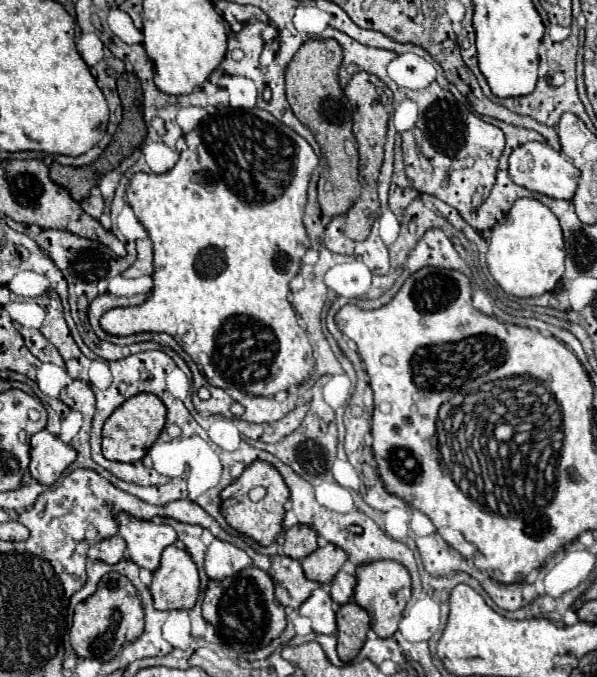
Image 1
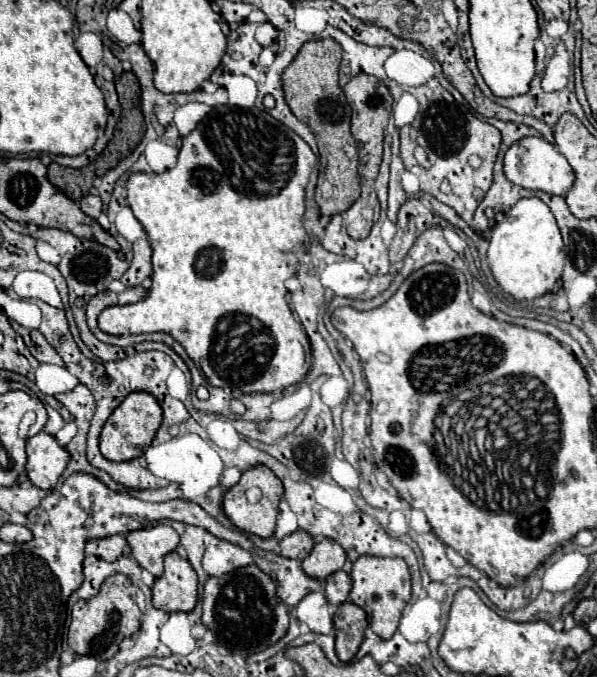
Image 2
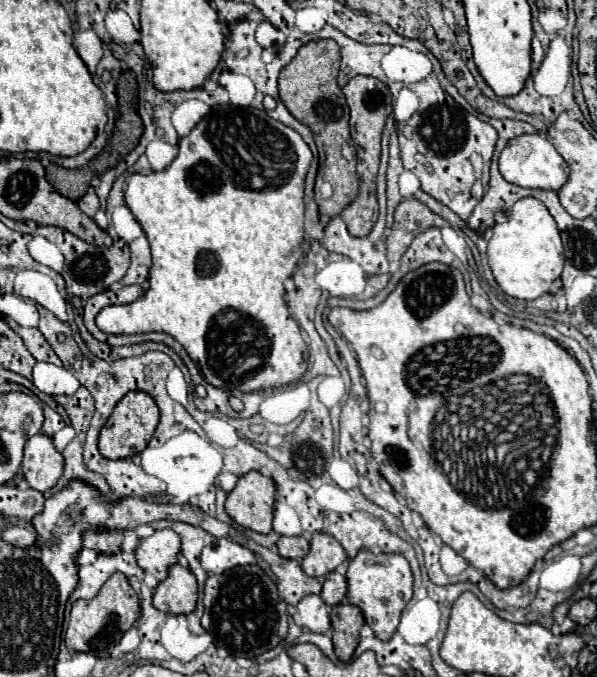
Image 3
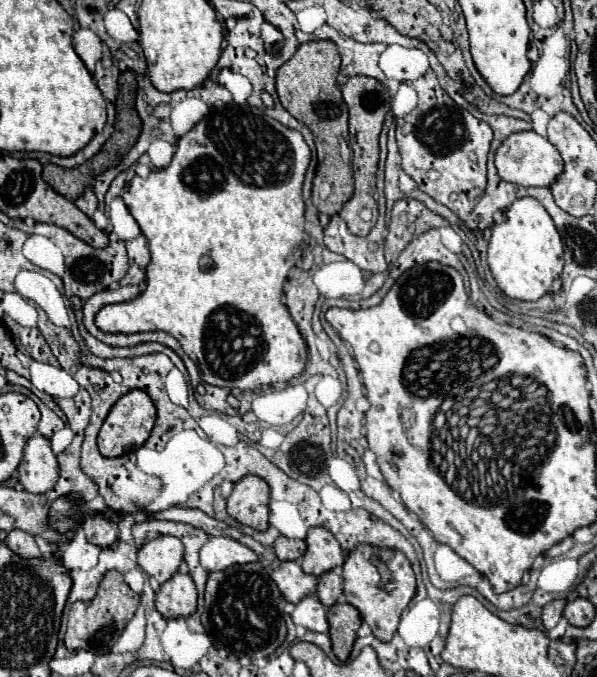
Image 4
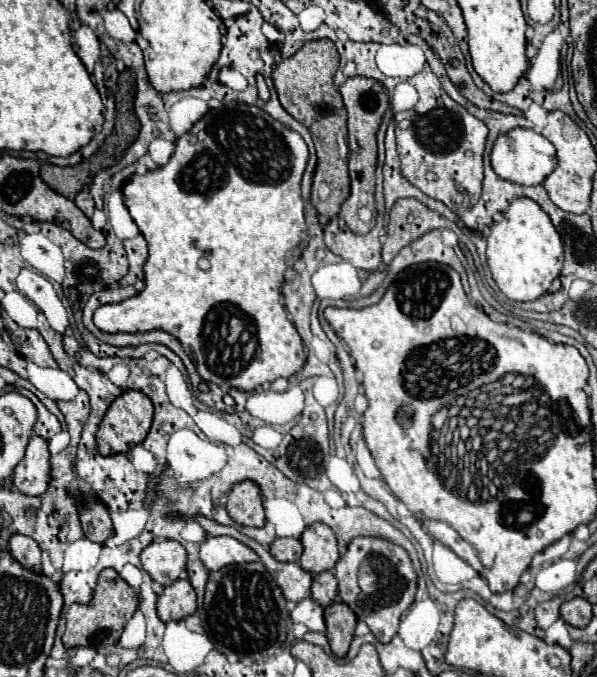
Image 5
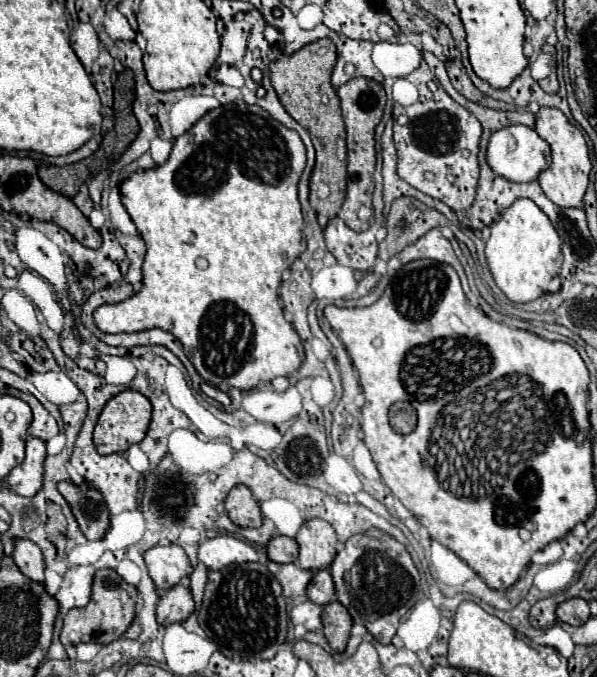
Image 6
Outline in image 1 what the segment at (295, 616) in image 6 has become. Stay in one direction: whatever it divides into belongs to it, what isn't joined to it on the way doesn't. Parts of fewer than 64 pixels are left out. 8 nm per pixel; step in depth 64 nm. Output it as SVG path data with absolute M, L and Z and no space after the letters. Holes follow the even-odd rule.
M322 588L314 590L310 598L300 606L300 616L312 620L312 630L318 634L336 634L336 620L334 620L334 602L330 594Z

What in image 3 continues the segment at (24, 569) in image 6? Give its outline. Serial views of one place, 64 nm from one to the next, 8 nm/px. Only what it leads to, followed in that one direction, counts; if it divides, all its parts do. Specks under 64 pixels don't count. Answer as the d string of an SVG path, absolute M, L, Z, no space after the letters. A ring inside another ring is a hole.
M12 526L2 532L2 540L6 540L12 546L20 548L34 548L36 546L36 532L32 526Z

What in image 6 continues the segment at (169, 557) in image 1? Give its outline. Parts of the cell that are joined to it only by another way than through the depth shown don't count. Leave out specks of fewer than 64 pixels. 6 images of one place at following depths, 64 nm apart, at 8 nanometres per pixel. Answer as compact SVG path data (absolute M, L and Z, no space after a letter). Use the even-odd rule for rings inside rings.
M178 584L160 598L158 608L156 608L156 620L162 626L168 626L174 622L184 622L192 612L194 612L192 594L188 588Z

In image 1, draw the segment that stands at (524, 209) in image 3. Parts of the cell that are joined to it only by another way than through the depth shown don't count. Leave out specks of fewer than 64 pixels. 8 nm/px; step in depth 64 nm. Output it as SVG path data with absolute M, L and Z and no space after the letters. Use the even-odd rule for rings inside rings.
M520 198L506 214L506 220L498 226L492 230L486 262L500 288L518 298L532 298L552 292L564 272L566 256L562 230L552 210L536 198Z

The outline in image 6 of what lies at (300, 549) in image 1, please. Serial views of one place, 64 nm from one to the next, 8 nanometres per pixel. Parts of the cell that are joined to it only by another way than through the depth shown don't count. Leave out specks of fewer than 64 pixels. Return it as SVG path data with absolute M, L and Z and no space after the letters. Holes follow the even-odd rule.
M274 536L266 546L268 558L272 562L296 562L298 558L298 544L294 538L288 536Z

